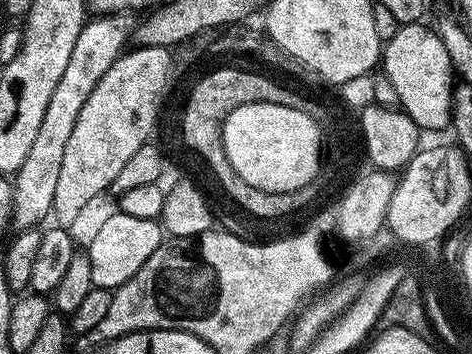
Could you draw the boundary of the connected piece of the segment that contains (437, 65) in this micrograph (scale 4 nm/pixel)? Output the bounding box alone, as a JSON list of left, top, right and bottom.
[381,23,453,129]

